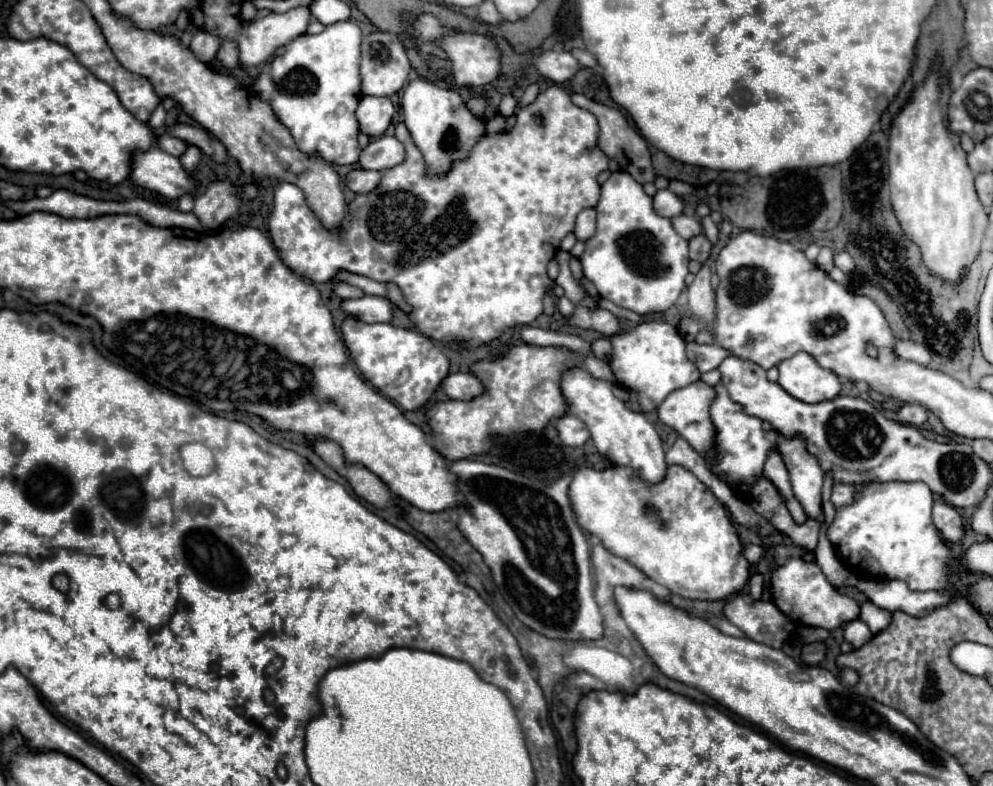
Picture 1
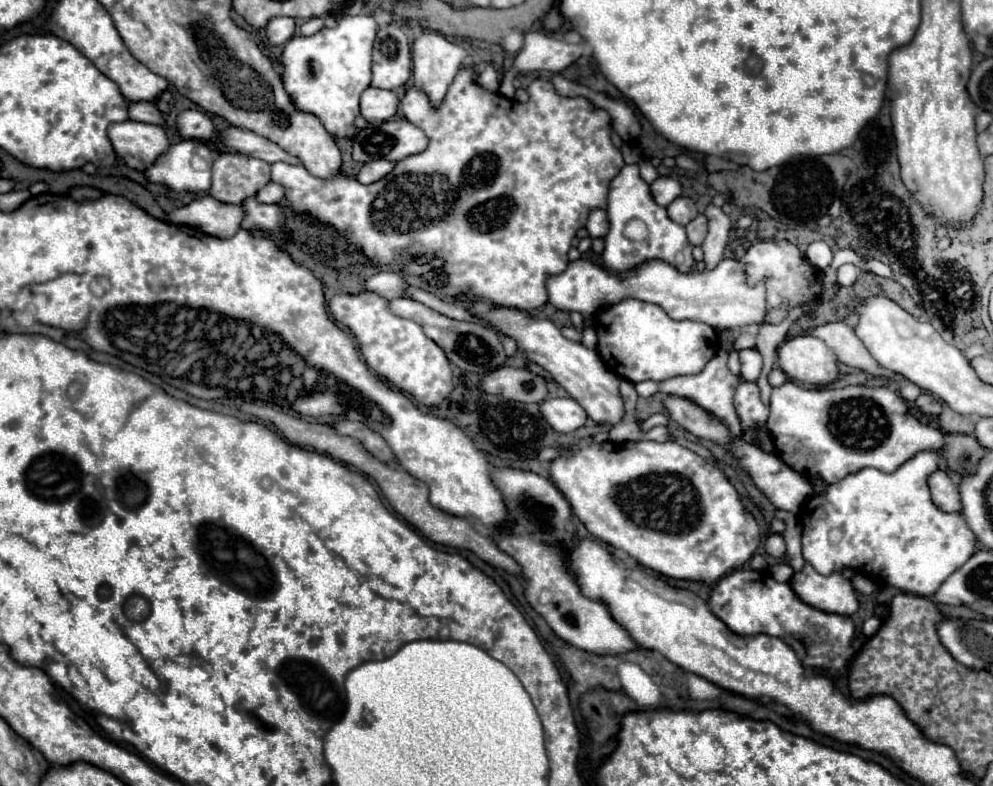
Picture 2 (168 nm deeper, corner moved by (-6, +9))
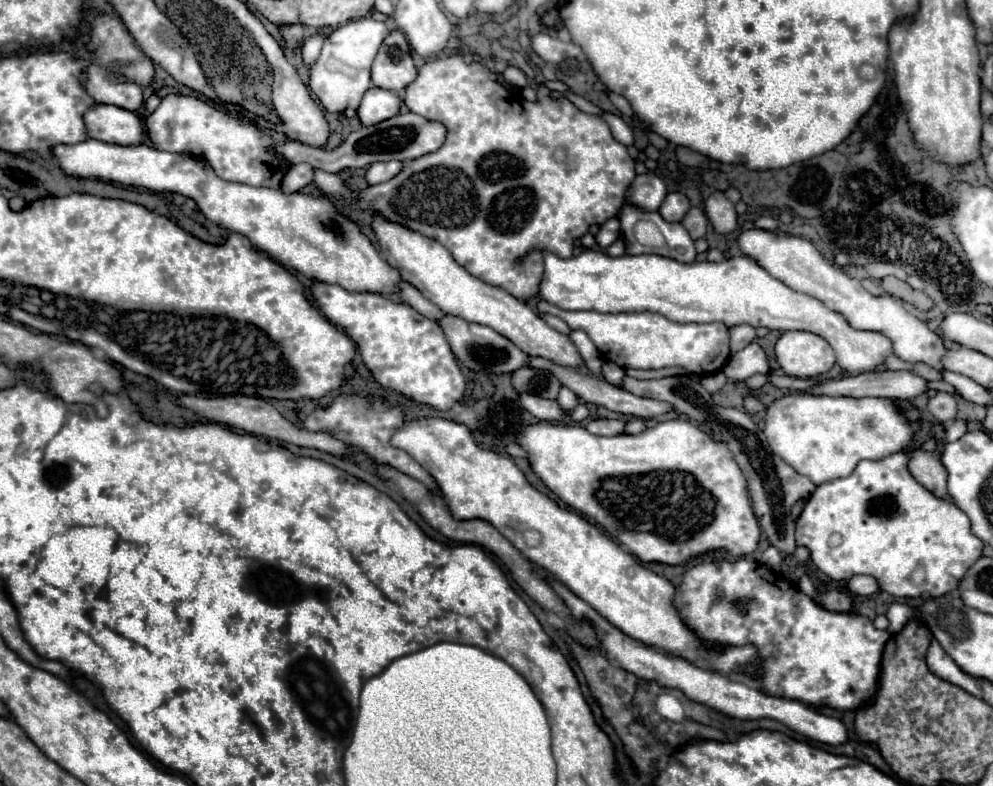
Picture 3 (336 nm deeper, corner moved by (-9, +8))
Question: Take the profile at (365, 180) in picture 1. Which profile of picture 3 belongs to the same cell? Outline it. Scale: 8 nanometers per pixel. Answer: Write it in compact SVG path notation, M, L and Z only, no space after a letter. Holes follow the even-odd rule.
M390 160L390 162L380 162L380 164L372 164L366 172L366 180L368 184L382 184L382 182L388 182L390 178L394 178L400 170L402 170L404 164L400 164L398 160Z

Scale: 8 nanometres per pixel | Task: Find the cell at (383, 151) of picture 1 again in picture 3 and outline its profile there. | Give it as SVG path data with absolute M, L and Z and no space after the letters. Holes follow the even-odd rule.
M406 112L406 114L392 116L380 124L362 126L362 128L354 130L340 146L336 146L332 150L306 146L302 142L286 142L278 150L290 164L308 162L314 168L324 170L324 172L340 172L344 168L366 168L366 166L380 162L380 160L400 160L400 162L414 160L424 154L436 152L444 144L444 140L446 140L446 126L444 124L426 120L424 116L414 114L414 112Z

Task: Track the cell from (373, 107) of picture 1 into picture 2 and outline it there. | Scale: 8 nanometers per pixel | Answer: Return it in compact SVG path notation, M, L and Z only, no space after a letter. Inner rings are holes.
M367 87L361 95L361 115L369 123L383 123L389 121L397 113L399 99L393 91Z

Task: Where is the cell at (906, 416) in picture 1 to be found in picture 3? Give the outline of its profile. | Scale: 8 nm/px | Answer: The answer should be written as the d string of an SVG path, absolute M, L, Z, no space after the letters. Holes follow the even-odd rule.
M938 392L934 398L930 398L928 408L938 422L948 424L956 418L956 410L958 410L956 408L956 396L948 394L948 392Z

